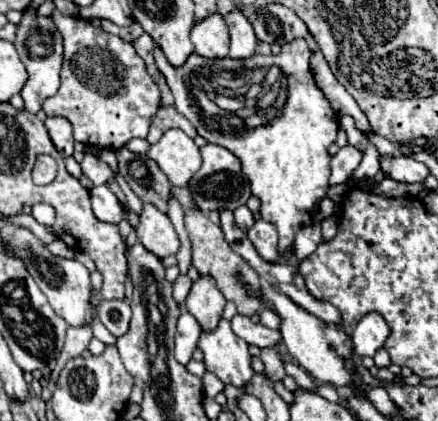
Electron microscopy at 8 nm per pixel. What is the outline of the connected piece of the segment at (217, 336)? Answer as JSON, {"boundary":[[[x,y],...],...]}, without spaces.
{"boundary":[[[220,318],[214,330],[202,330],[198,348],[204,354],[206,370],[216,374],[224,384],[240,388],[252,378],[248,344],[232,332],[228,320]]]}

